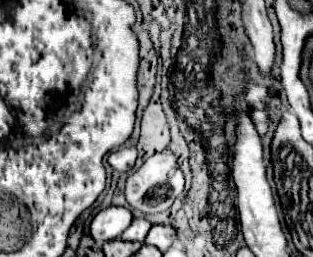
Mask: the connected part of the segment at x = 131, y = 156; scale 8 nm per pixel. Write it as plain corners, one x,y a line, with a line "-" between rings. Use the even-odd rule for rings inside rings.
120,148
120,150
116,150
116,152
110,154
108,162
118,172
130,172
134,168
136,156
138,156
136,148

